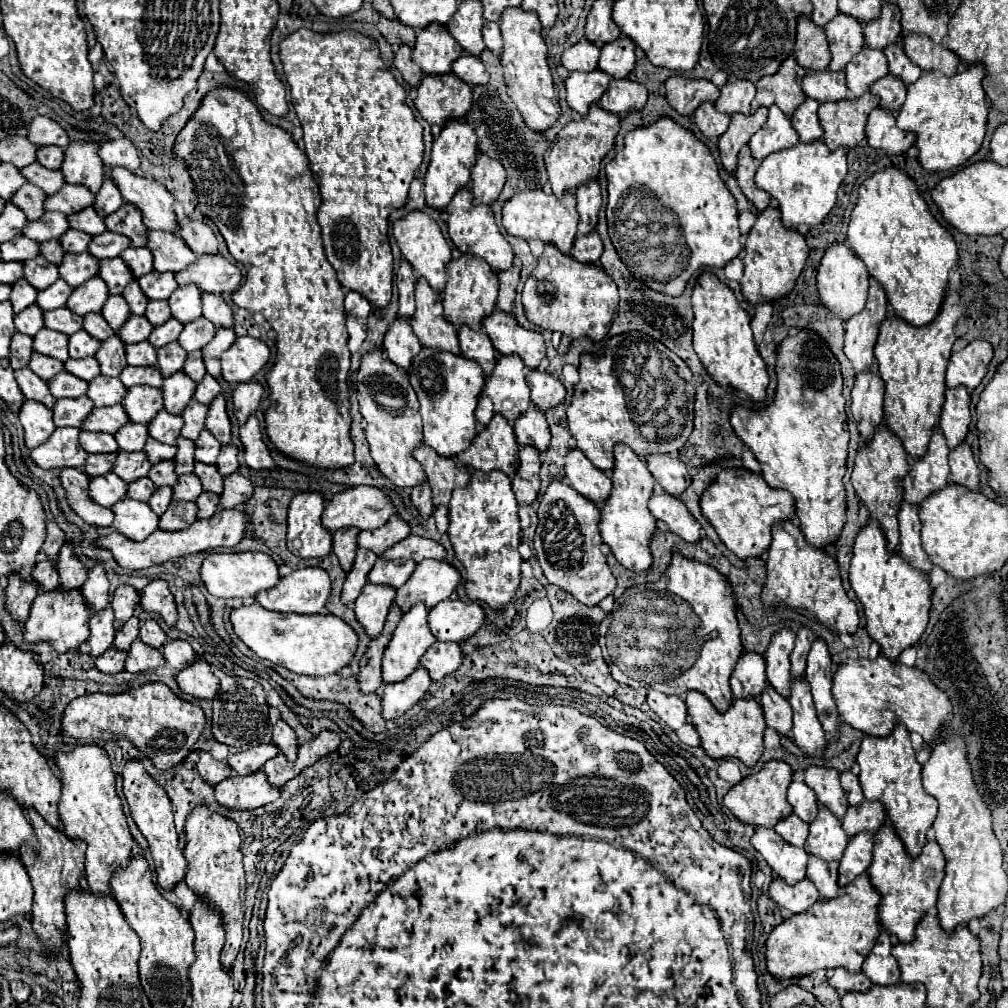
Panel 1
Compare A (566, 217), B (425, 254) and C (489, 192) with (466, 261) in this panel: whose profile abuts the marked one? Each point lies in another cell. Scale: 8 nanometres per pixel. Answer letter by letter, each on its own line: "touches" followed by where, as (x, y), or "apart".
A: apart
B: touches (447, 276)
C: apart

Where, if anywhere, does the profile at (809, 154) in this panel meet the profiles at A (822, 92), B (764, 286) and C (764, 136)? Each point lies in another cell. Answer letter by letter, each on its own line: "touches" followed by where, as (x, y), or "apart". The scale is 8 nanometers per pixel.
A: apart
B: touches (782, 221)
C: touches (779, 151)

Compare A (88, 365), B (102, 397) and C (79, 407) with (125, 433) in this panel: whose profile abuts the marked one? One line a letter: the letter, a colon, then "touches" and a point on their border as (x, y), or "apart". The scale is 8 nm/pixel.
A: apart
B: apart
C: apart

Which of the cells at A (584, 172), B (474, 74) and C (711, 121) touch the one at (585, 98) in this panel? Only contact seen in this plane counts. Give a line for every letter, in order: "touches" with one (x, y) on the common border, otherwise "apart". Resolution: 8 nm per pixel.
A: touches (589, 108)
B: apart
C: apart

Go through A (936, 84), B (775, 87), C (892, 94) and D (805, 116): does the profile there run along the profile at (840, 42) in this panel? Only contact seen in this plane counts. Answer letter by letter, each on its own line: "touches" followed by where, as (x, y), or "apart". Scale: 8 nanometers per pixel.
A: apart
B: apart
C: apart
D: apart

